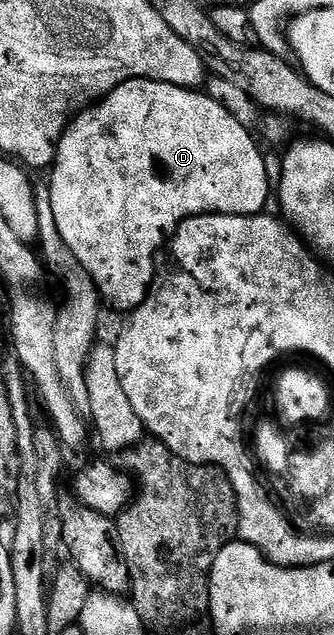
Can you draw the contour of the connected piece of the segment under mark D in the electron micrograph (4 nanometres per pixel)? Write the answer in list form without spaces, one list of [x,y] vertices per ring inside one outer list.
[[[133,78],[122,86],[116,86],[100,102],[94,102],[92,106],[82,110],[69,123],[57,145],[57,155],[51,167],[53,175],[47,179],[51,192],[51,209],[55,212],[55,224],[59,224],[59,236],[63,236],[63,240],[67,240],[67,248],[71,248],[72,261],[78,262],[76,265],[91,279],[104,305],[106,302],[117,310],[129,312],[145,298],[155,280],[153,257],[160,250],[162,253],[163,247],[177,233],[177,226],[183,219],[193,218],[196,214],[251,215],[262,213],[266,209],[265,205],[269,202],[269,170],[265,167],[265,158],[261,155],[256,140],[249,134],[252,134],[250,127],[239,124],[239,120],[235,120],[235,116],[231,116],[231,112],[227,112],[227,108],[209,97],[208,93],[197,88],[156,82],[150,78]]]

